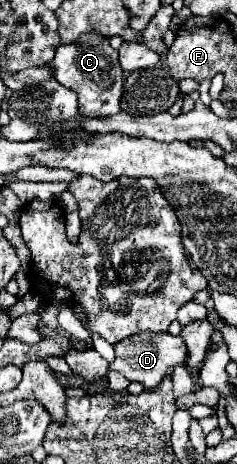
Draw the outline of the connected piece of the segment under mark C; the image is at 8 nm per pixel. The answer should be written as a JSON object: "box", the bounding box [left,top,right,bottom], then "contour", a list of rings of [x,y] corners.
{"box":[49,32,123,116],"contour":[[[91,32],[81,36],[73,44],[61,44],[55,52],[55,60],[49,64],[55,78],[77,92],[79,110],[83,116],[109,116],[121,110],[123,96],[123,70],[117,60],[117,50],[109,46],[109,40]]]}

